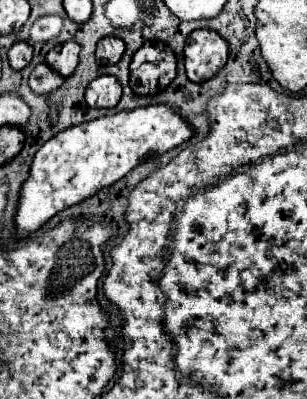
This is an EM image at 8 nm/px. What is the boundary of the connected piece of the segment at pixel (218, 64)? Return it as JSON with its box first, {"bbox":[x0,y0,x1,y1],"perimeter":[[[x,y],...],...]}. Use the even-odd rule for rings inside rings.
{"bbox":[184,30,228,82],"perimeter":[[[194,30],[184,46],[184,56],[188,78],[192,82],[206,82],[224,68],[228,44],[212,30]]]}

